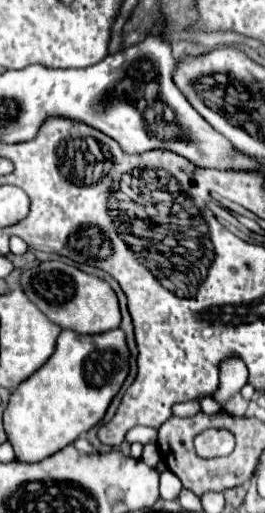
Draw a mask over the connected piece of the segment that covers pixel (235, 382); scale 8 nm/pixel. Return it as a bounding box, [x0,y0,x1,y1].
[214,357,248,403]

